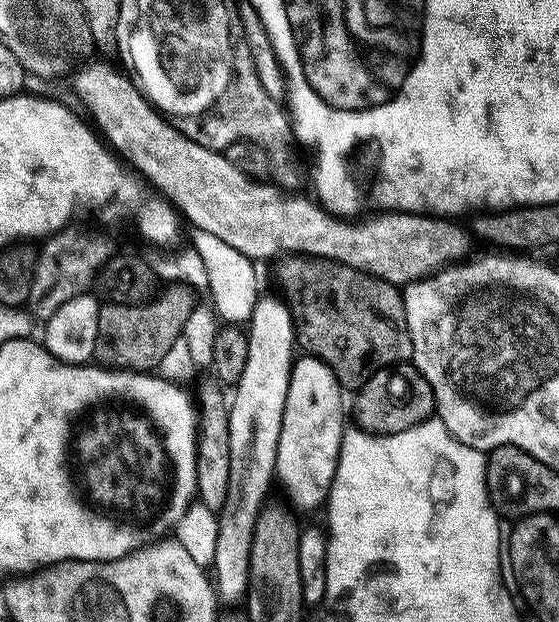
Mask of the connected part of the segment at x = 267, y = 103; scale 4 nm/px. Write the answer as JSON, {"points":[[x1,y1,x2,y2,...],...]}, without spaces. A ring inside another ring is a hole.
{"points":[[242,49,234,52,234,66,238,68,238,111,221,111,214,107,213,111,218,117,218,127,223,128,223,132,218,137,223,144,241,143,255,143,267,151,267,156,270,159,270,176,277,186,283,189,298,189,302,183,302,171,298,168,298,163,294,160,294,147,296,140,292,130,292,119,289,114,273,99,272,96,266,92,266,87,262,84,262,79,258,76,258,71,254,68,254,59,248,52]]}

